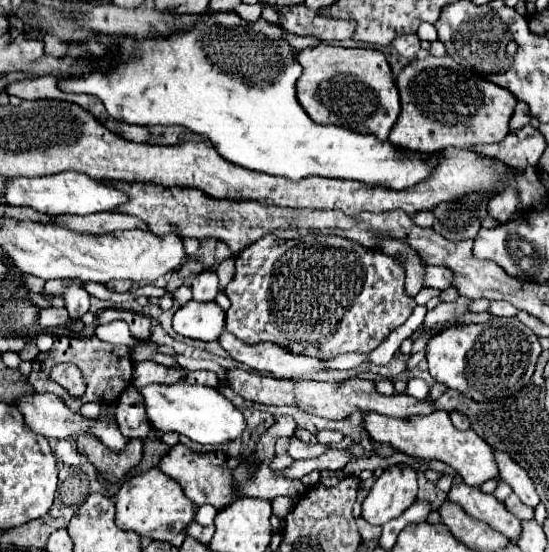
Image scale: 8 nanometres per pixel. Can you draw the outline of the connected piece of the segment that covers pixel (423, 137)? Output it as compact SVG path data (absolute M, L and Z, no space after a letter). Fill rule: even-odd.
M426 57L410 61L396 77L400 93L400 115L390 131L390 141L424 153L448 147L472 147L478 143L498 143L508 135L508 119L516 99L508 91L488 83L472 69L464 69L452 57Z

